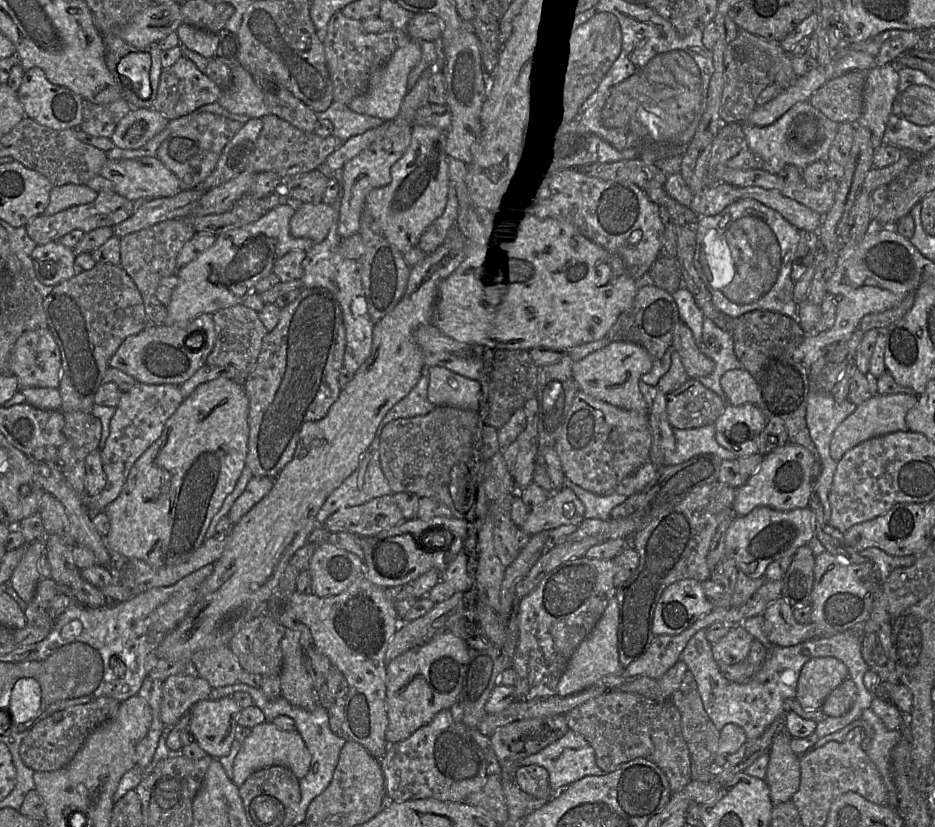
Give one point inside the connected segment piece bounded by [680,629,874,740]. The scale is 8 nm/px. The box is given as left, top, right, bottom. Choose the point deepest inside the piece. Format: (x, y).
(753, 705)

